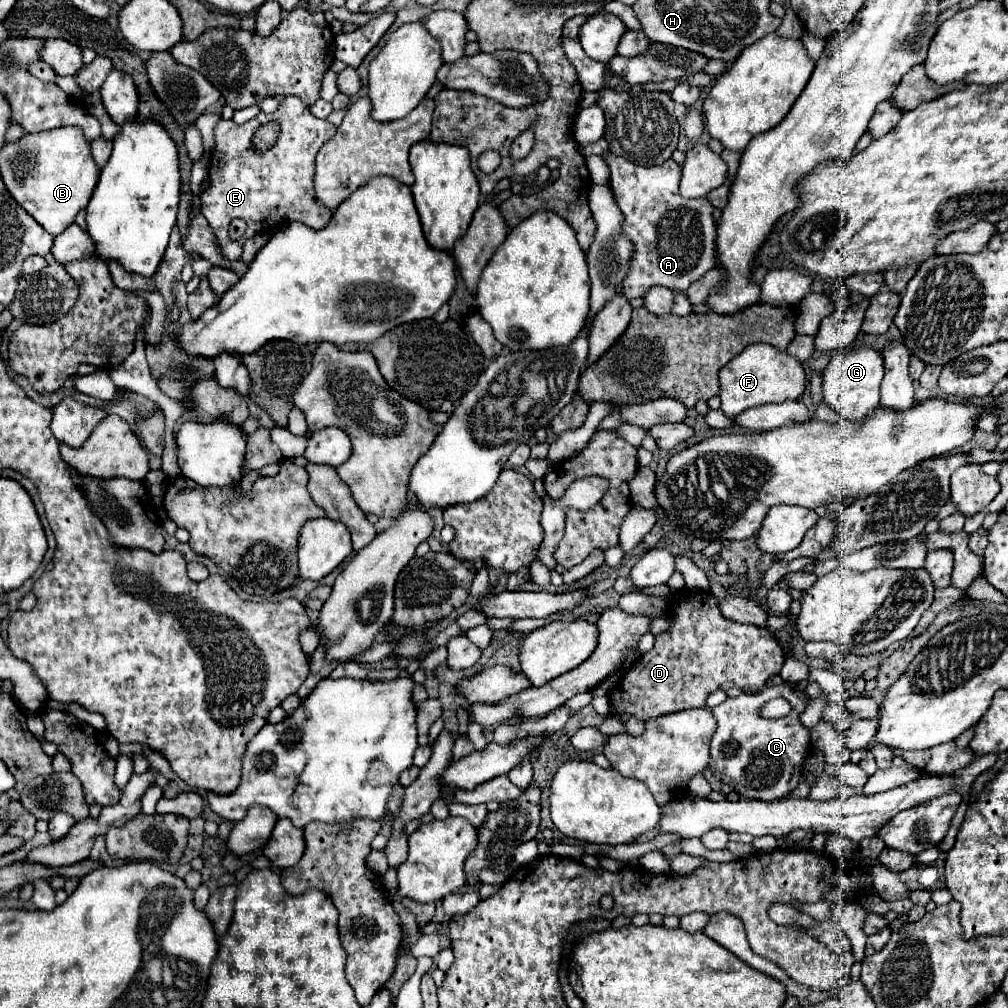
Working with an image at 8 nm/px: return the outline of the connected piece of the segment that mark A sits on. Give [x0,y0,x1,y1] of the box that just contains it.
[602,152,716,300]

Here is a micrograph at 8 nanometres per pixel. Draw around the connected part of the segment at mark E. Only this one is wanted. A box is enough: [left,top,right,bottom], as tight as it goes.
[200,96,336,262]

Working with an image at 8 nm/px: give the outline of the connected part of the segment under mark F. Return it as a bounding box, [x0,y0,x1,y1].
[720,344,806,418]

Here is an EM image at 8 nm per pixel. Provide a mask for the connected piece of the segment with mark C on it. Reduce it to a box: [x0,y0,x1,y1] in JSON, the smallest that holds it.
[710,684,810,800]

